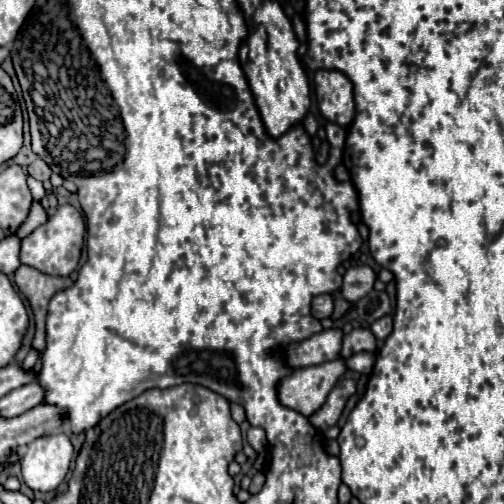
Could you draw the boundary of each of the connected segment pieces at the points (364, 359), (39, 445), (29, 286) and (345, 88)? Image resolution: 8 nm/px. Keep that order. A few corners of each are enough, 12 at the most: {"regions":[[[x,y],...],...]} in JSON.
{"regions":[[[360,352],[345,359],[348,370],[370,375],[374,354]],[[64,432],[36,438],[22,456],[30,490],[56,490],[74,450]],[[32,266],[14,274],[38,322],[36,350],[46,348],[50,298],[72,286],[70,278],[48,276]],[[338,70],[314,76],[320,114],[348,128],[356,114],[352,82]]]}

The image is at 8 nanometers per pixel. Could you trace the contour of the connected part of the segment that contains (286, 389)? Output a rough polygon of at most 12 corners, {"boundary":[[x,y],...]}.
{"boundary":[[342,358],[298,368],[280,402],[310,418],[346,371]]}

